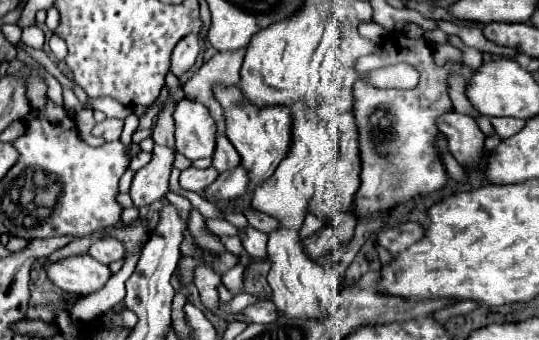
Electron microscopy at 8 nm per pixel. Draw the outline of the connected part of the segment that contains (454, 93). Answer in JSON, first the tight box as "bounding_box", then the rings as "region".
{"bounding_box":[449,74,481,120],"region":[[[452,74],[449,77],[449,96],[452,100],[453,107],[459,113],[464,113],[474,120],[477,120],[481,114],[473,108],[465,94],[466,80],[459,74]]]}

